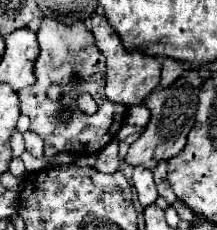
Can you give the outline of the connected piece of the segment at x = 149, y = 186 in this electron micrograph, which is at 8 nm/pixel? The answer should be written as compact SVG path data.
M136 166L132 180L134 180L134 188L138 192L140 204L144 208L150 206L150 204L154 204L156 198L158 198L158 192L156 192L156 186L154 186L154 180L152 180L152 172L144 170L142 166Z

